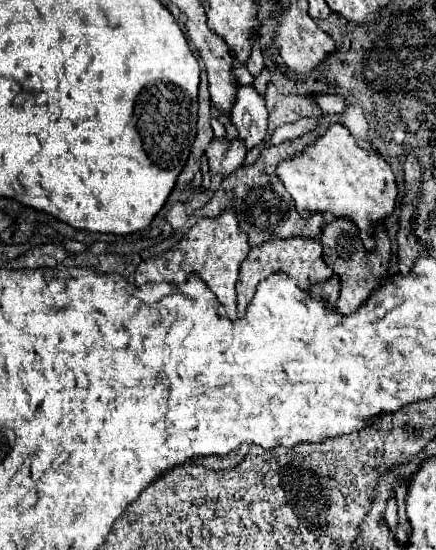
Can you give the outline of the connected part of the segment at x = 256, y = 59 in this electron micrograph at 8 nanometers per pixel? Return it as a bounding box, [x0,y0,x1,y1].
[247,39,265,77]

